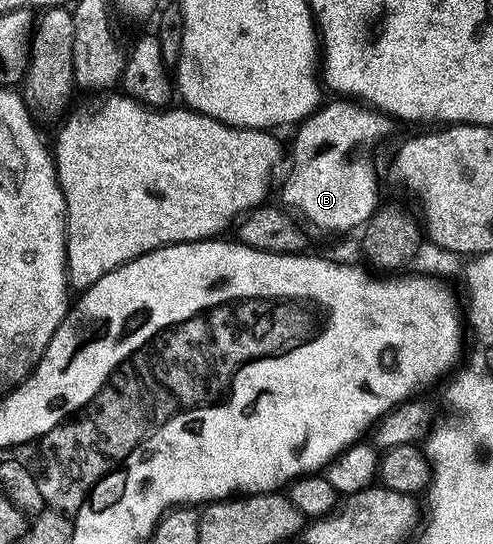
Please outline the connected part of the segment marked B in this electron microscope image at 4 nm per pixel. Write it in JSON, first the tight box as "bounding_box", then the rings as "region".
{"bounding_box":[281,99,395,233],"region":[[[334,99],[334,102],[323,104],[318,112],[313,113],[311,117],[307,117],[301,125],[297,126],[294,137],[294,162],[290,165],[290,174],[286,177],[286,182],[282,185],[282,200],[281,204],[285,206],[290,213],[297,215],[303,222],[307,221],[310,225],[315,225],[324,233],[350,233],[353,229],[361,230],[367,226],[370,220],[373,219],[374,213],[380,208],[378,201],[378,173],[374,170],[374,165],[368,158],[362,157],[362,152],[365,149],[370,149],[373,145],[378,145],[390,132],[394,129],[395,122],[387,117],[385,113],[380,113],[376,109],[369,108],[361,103],[355,103],[350,99]]]}

